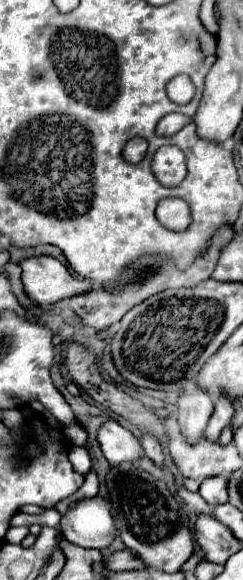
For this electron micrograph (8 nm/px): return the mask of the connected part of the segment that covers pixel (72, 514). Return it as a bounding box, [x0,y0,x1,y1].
[60,497,116,549]

